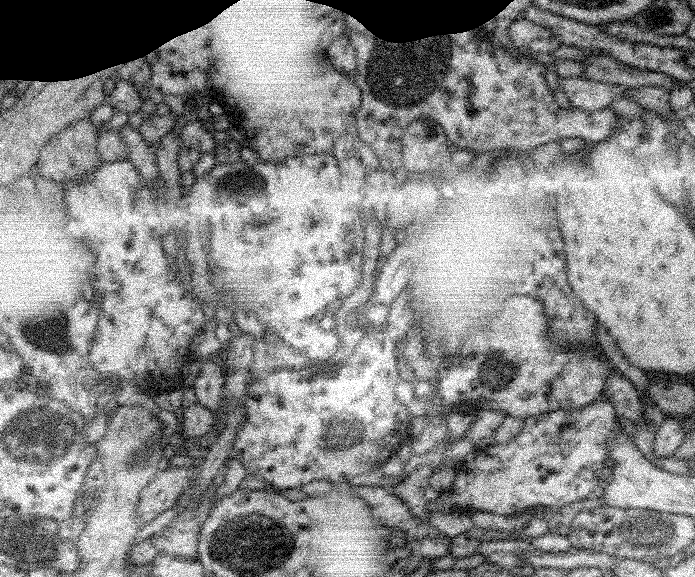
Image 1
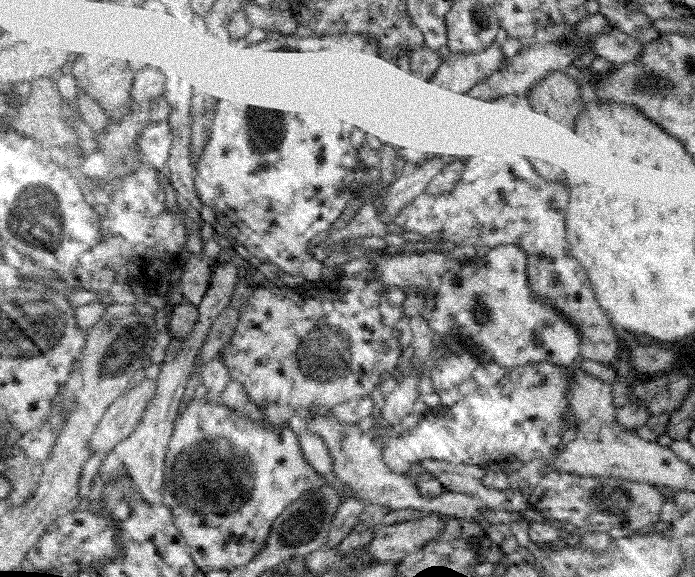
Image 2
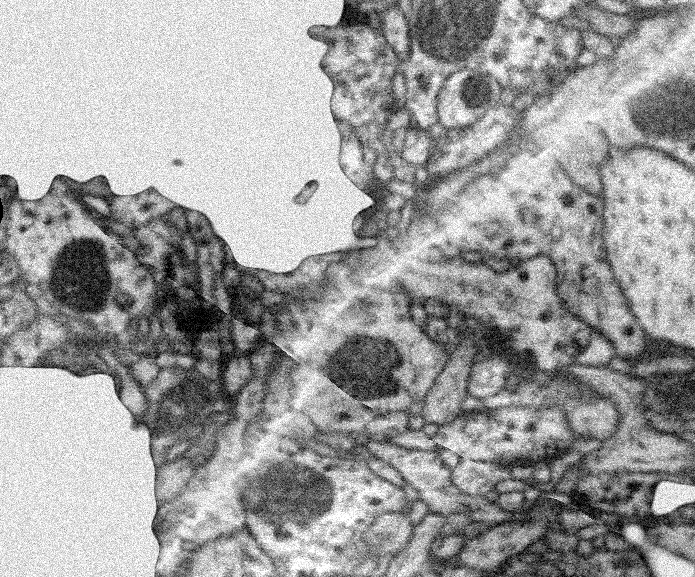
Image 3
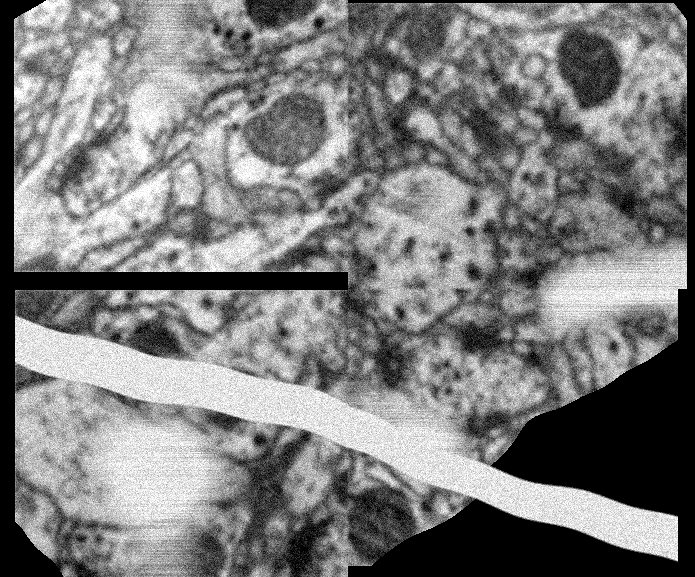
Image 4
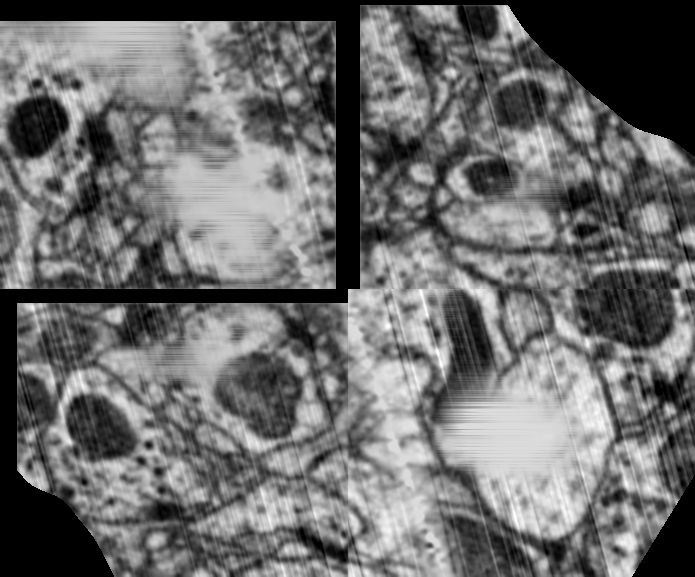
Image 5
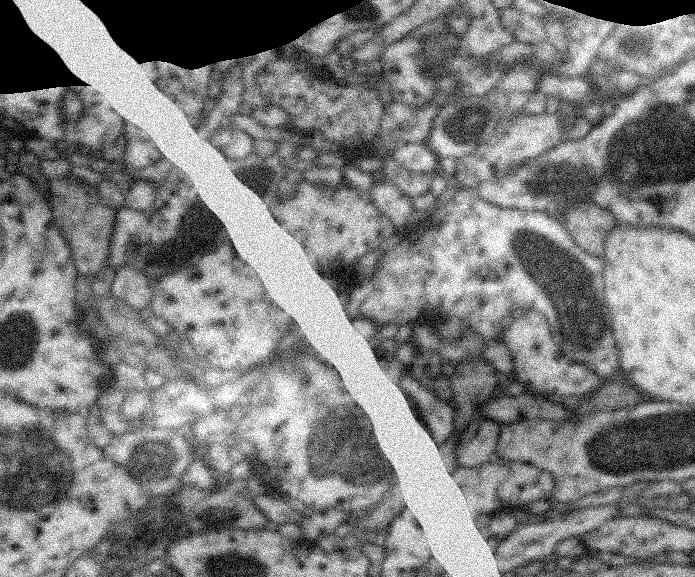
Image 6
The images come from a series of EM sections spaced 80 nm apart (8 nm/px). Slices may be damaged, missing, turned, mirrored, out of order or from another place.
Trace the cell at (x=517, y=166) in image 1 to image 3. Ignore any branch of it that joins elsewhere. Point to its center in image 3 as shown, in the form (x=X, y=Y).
(x=581, y=148)

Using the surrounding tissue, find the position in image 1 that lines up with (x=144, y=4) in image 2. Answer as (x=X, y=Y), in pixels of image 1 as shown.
(x=97, y=144)

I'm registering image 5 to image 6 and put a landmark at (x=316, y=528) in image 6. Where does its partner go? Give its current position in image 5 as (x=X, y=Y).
(x=191, y=440)

